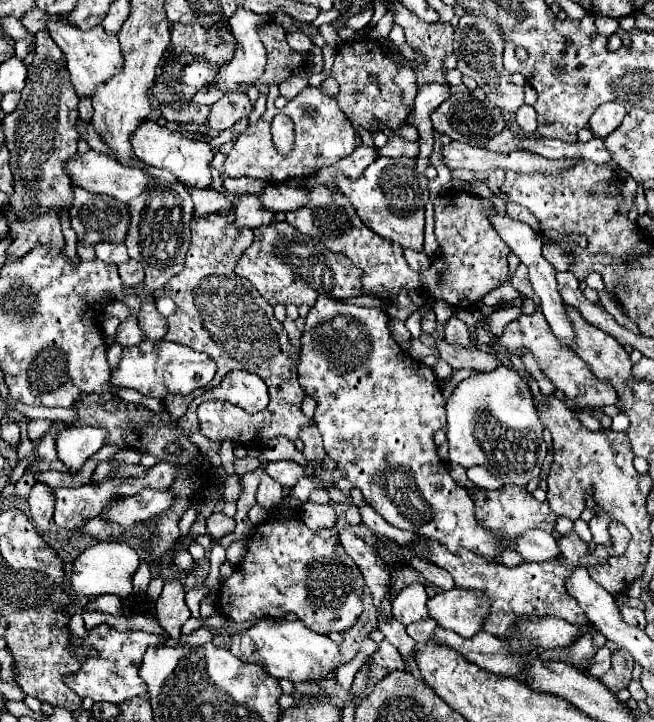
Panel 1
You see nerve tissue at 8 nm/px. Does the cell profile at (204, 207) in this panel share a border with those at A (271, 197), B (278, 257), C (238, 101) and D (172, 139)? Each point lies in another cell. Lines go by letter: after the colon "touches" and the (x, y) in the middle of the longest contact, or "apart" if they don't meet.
A: apart
B: apart
C: apart
D: touches (199, 187)

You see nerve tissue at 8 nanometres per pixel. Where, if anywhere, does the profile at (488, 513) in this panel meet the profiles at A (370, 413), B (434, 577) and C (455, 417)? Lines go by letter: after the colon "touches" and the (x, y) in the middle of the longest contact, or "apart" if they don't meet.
A: touches (477, 520)
B: apart
C: touches (514, 484)

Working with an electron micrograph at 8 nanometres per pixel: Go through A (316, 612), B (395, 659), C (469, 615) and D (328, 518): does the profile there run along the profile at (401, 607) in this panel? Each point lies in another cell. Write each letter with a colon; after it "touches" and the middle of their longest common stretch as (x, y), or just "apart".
A: apart
B: apart
C: touches (426, 608)
D: apart

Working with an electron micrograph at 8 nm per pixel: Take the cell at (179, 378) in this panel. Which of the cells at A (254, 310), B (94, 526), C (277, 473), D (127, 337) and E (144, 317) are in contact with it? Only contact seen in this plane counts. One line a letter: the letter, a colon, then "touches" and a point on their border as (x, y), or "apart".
A: touches (192, 349)
B: apart
C: apart
D: touches (133, 345)
E: touches (153, 339)

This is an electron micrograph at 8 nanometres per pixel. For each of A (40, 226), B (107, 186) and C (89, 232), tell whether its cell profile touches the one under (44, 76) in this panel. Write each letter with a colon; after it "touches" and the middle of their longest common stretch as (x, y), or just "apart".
A: touches (34, 217)
B: touches (65, 170)
C: touches (72, 198)

